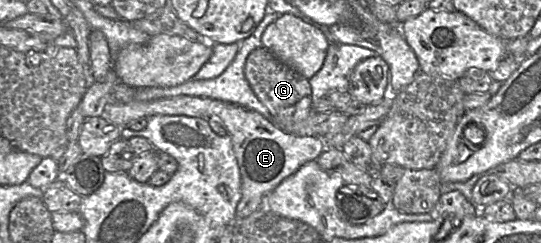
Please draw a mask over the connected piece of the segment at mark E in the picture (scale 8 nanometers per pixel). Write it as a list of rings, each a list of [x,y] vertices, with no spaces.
[[[176,96],[156,100],[132,100],[128,103],[110,101],[102,117],[120,128],[141,118],[154,115],[184,115],[210,119],[218,117],[231,137],[241,173],[241,199],[236,207],[236,217],[246,218],[260,208],[264,195],[273,191],[283,180],[302,165],[317,160],[327,148],[321,137],[297,136],[280,128],[272,119],[242,106],[206,97]]]

